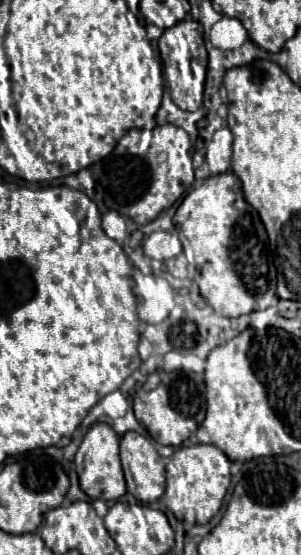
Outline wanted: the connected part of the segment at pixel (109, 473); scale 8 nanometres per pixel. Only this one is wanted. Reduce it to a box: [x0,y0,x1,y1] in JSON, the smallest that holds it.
[75,423,125,501]

